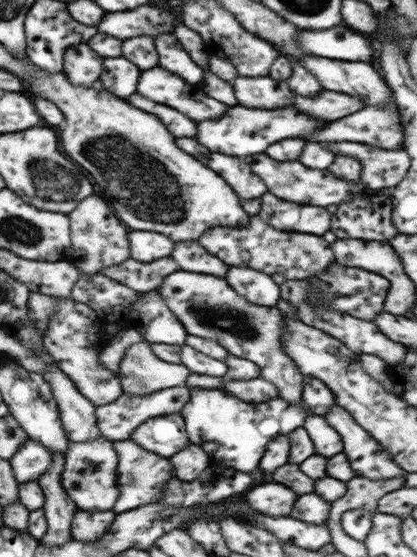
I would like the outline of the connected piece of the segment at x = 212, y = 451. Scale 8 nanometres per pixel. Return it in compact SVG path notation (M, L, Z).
M188 388L189 402L180 413L184 418L190 442L204 449L209 457L226 463L226 467L250 473L254 479L262 479L261 483L268 477L262 473L258 463L268 443L278 436L289 435L298 430L298 427L303 427L305 419L310 415L309 408L304 404L290 405L280 397L266 400L264 403L248 403L221 389Z

